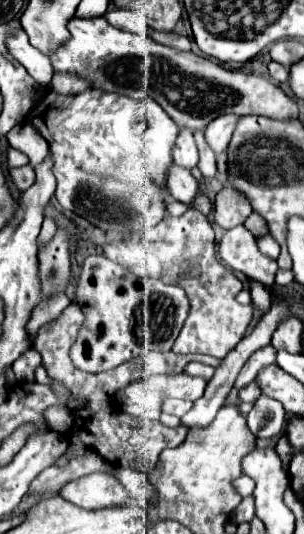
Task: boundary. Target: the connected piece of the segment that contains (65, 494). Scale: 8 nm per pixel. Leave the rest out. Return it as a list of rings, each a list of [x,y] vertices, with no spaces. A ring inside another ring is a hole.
[[[94,472],[84,478],[72,480],[58,494],[64,500],[74,502],[76,506],[86,510],[108,508],[128,500],[128,492],[124,490],[124,486],[106,472]]]

